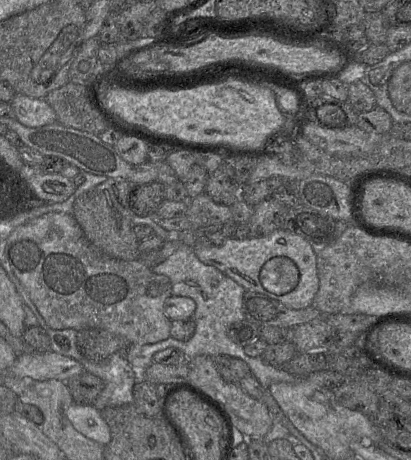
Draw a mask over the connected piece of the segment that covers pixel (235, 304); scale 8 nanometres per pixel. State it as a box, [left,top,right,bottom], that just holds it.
[151,245,298,388]

